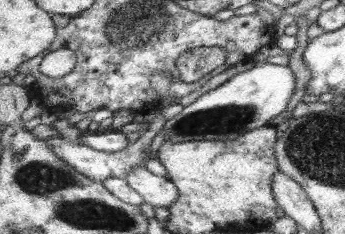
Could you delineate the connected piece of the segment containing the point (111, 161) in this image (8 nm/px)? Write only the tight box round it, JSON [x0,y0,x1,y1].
[47,110,166,181]

